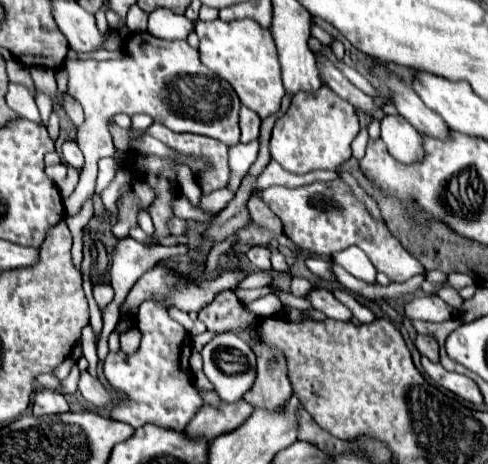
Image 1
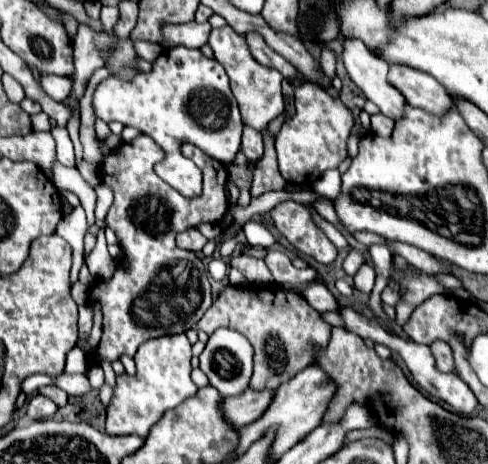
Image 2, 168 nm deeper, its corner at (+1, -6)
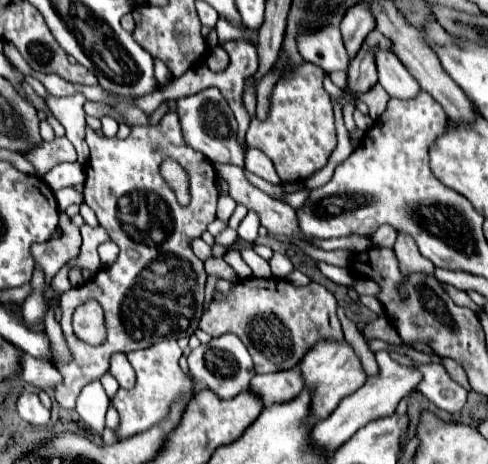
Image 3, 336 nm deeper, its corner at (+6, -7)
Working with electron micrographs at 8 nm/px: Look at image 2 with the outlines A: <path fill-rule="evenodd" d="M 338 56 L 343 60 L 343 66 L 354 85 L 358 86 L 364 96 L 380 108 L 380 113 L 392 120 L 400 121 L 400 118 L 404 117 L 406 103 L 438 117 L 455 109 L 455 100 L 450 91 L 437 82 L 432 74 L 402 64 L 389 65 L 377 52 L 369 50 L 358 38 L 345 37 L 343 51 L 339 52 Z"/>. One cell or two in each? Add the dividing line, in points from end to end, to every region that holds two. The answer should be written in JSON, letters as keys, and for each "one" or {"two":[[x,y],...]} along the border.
{"A":{"two":[[389,65],[387,79],[400,91],[406,102]]}}

